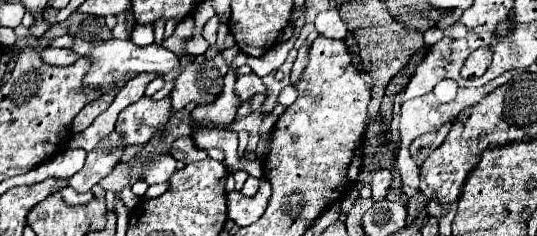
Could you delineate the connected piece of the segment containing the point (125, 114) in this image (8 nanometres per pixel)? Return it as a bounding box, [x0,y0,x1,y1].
[115,95,172,145]

